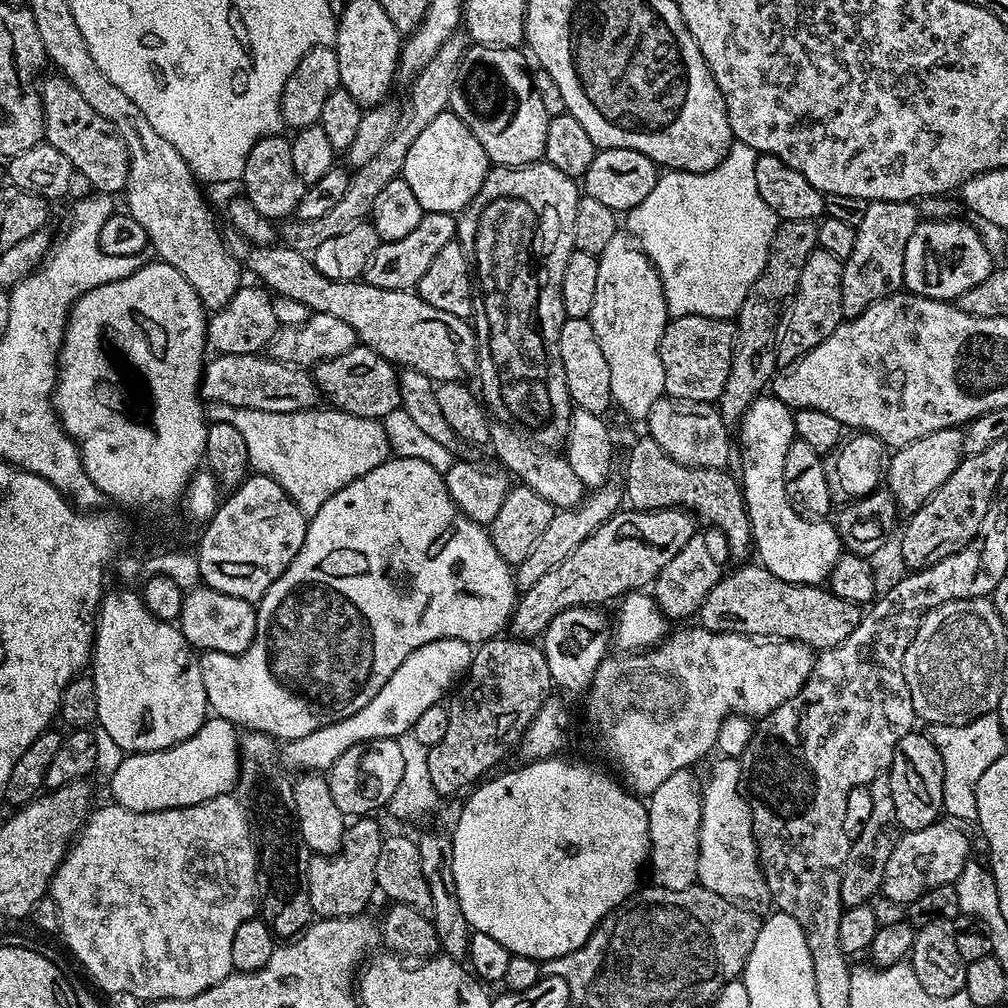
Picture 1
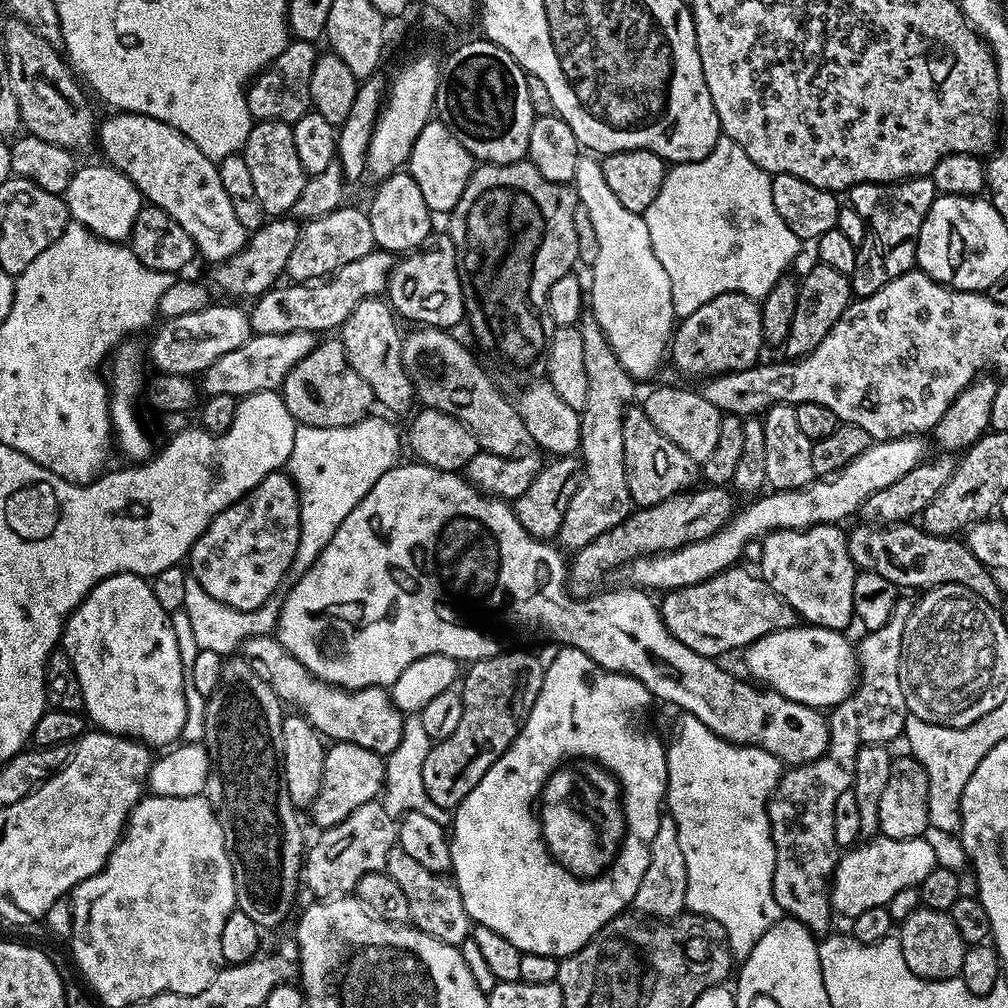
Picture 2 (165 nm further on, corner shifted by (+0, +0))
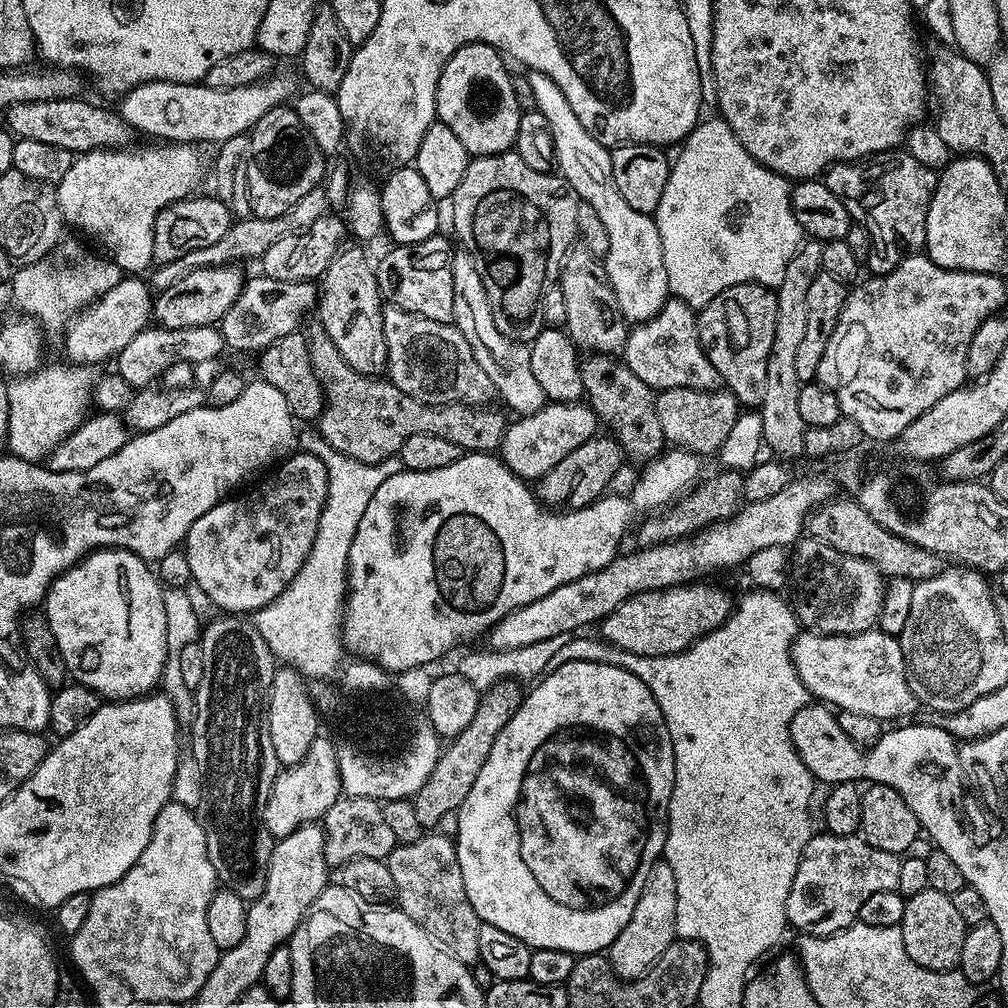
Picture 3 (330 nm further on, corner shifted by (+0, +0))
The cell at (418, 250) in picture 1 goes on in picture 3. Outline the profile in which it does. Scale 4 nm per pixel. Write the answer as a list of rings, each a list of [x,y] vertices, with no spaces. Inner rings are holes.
[[[263,274],[245,279],[244,289],[238,294],[234,306],[226,310],[219,322],[220,333],[229,349],[238,348],[242,352],[259,354],[269,348],[278,338],[297,331],[301,326],[300,319],[312,312],[318,304],[318,288],[313,281],[282,282]]]

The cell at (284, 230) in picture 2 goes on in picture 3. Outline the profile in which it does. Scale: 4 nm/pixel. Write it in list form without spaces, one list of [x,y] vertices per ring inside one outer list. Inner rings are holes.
[[[221,266],[218,268],[198,268],[195,272],[186,274],[181,280],[163,289],[154,300],[154,320],[162,328],[193,328],[194,326],[216,326],[226,310],[234,306],[238,294],[244,289],[245,273],[239,272],[236,266]]]

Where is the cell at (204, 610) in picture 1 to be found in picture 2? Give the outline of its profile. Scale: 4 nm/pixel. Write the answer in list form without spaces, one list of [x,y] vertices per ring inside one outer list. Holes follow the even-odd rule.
[[[272,634],[250,637],[243,642],[242,652],[249,661],[260,660],[261,669],[268,668],[266,679],[278,699],[285,705],[293,704],[296,707],[293,709],[305,716],[321,737],[341,744],[362,746],[381,756],[387,756],[398,746],[404,729],[404,716],[392,703],[391,695],[385,687],[346,689],[322,682],[314,673],[306,670],[298,658],[289,654]]]

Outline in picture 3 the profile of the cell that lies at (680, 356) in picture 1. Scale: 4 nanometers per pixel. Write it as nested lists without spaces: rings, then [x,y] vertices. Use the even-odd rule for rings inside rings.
[[[765,284],[730,286],[698,312],[700,347],[718,370],[723,387],[748,410],[759,409],[766,395],[766,358],[770,358],[770,346],[774,346],[777,314],[775,291]]]

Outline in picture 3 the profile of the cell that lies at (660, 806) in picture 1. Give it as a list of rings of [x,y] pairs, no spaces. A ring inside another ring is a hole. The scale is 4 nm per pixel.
[[[661,858],[654,866],[650,866],[650,874],[646,874],[646,882],[642,882],[638,894],[638,906],[634,906],[634,914],[630,914],[630,922],[622,926],[618,938],[614,938],[610,949],[610,963],[612,971],[621,981],[637,980],[643,976],[652,965],[666,954],[666,950],[677,939],[676,934],[676,911],[678,910],[678,888],[674,883],[674,870],[670,870],[667,860]]]

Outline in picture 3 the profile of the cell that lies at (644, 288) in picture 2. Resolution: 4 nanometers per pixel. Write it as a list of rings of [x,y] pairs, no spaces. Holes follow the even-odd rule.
[[[529,71],[527,77],[530,90],[534,90],[536,111],[546,118],[550,134],[554,138],[559,175],[564,177],[568,187],[583,203],[594,206],[598,218],[602,218],[602,223],[606,226],[610,250],[602,257],[604,269],[614,286],[614,294],[625,320],[643,322],[654,318],[670,298],[666,262],[662,258],[662,238],[655,219],[649,213],[633,210],[626,198],[622,198],[618,186],[614,186],[611,151],[599,144],[596,137],[588,133],[586,126],[578,122],[578,114],[570,110],[566,94],[558,90],[558,82],[541,72]]]

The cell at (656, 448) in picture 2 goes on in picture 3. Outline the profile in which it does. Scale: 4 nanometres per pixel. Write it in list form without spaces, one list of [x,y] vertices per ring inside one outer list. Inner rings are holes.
[[[588,354],[580,361],[580,374],[584,396],[596,419],[609,428],[611,439],[620,446],[629,461],[637,460],[640,466],[647,465],[665,451],[666,441],[662,425],[658,422],[656,409],[657,393],[638,374],[634,374],[619,359],[611,356]]]

